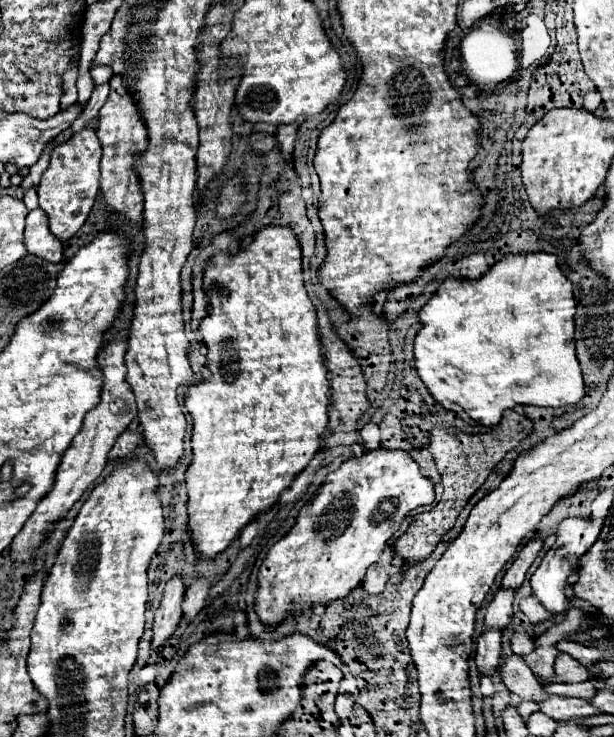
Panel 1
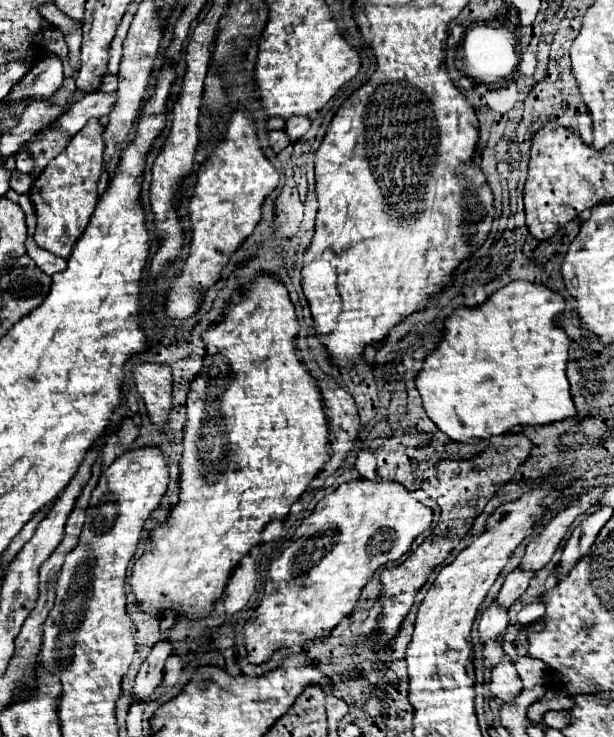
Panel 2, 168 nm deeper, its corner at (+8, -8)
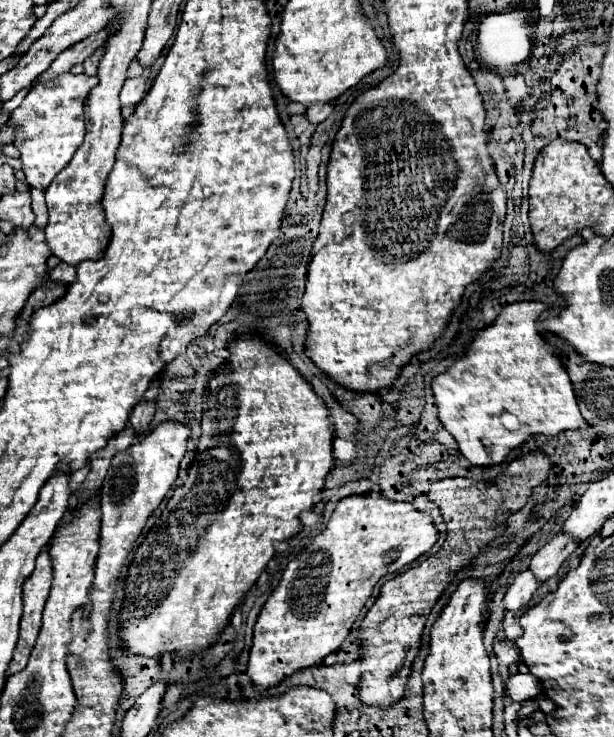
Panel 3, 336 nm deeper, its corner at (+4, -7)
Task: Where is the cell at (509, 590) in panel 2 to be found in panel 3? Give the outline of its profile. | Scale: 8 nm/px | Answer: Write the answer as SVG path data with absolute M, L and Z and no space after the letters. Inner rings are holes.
M564 532L556 534L548 544L544 544L532 558L530 562L530 570L536 572L536 578L540 582L550 580L558 568L562 566L562 562L578 548L582 540L576 540L574 536L568 536Z

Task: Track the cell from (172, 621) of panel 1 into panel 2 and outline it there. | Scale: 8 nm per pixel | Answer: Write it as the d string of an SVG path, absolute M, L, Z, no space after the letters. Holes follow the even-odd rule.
M160 639L154 643L148 659L140 665L140 671L136 675L136 685L134 685L134 701L146 699L162 681L162 671L164 671L164 661L172 653L172 643L168 639Z

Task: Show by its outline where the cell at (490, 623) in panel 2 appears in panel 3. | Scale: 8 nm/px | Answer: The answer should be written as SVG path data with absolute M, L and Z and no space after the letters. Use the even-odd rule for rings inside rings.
M530 570L520 572L520 574L516 576L514 584L508 588L508 592L506 592L506 596L504 596L504 606L506 606L506 610L518 612L520 606L526 606L526 604L528 604L528 600L530 600L532 594L538 590L538 586L540 586L540 582L538 582L538 578L536 578Z

